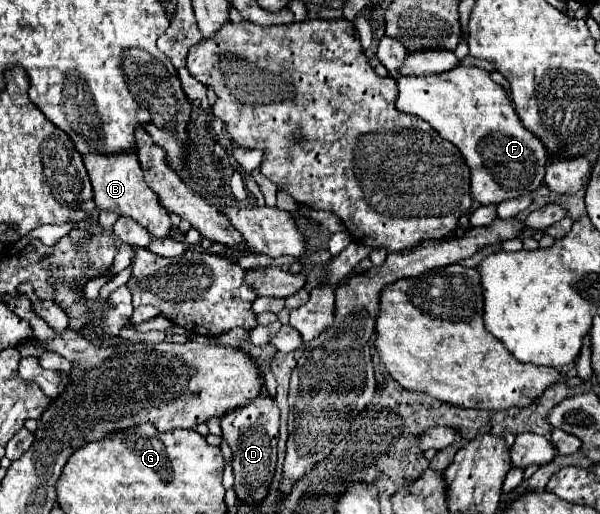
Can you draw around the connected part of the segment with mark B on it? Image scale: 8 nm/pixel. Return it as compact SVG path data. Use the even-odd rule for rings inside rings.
M88 153L84 157L84 165L88 169L88 175L90 175L90 181L94 187L94 201L96 201L98 211L112 211L118 215L132 217L136 223L146 227L150 237L154 237L154 239L164 239L170 235L170 229L172 229L170 215L160 205L158 195L146 185L140 161L138 161L138 157L134 157L134 153L132 155L120 153L114 157Z

